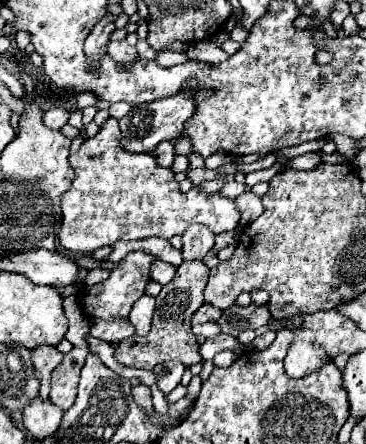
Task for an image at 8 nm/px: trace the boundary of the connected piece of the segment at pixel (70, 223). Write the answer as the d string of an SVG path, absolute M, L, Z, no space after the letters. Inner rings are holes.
M107 118L97 136L85 138L81 148L71 154L71 166L75 168L75 180L67 194L61 196L63 224L59 232L59 242L71 252L93 252L101 246L111 246L117 240L137 240L147 236L157 236L170 240L175 235L182 236L190 223L203 223L211 228L213 234L231 232L239 226L239 210L233 200L223 198L219 194L201 194L195 188L187 194L181 194L179 184L169 168L163 168L155 162L155 158L147 152L137 154L129 152L121 146L121 130L115 118Z

